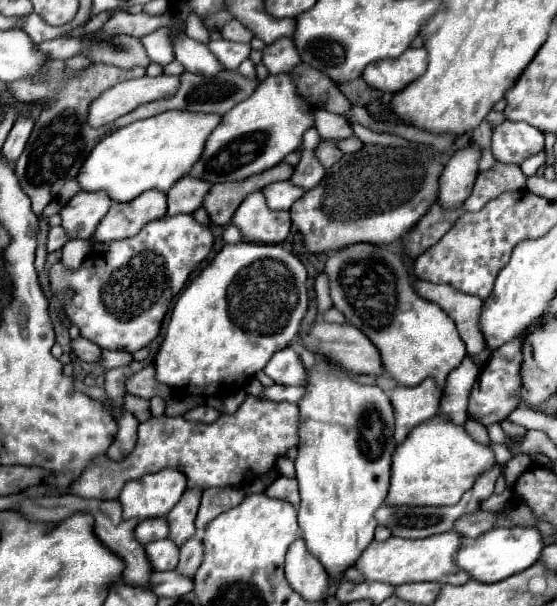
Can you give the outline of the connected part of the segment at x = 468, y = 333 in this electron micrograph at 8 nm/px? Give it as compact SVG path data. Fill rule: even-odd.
M416 280L414 288L422 298L438 304L454 320L460 338L466 344L468 356L476 356L486 348L486 340L480 332L480 314L484 304L480 298L462 294L446 284L438 286L424 280Z

